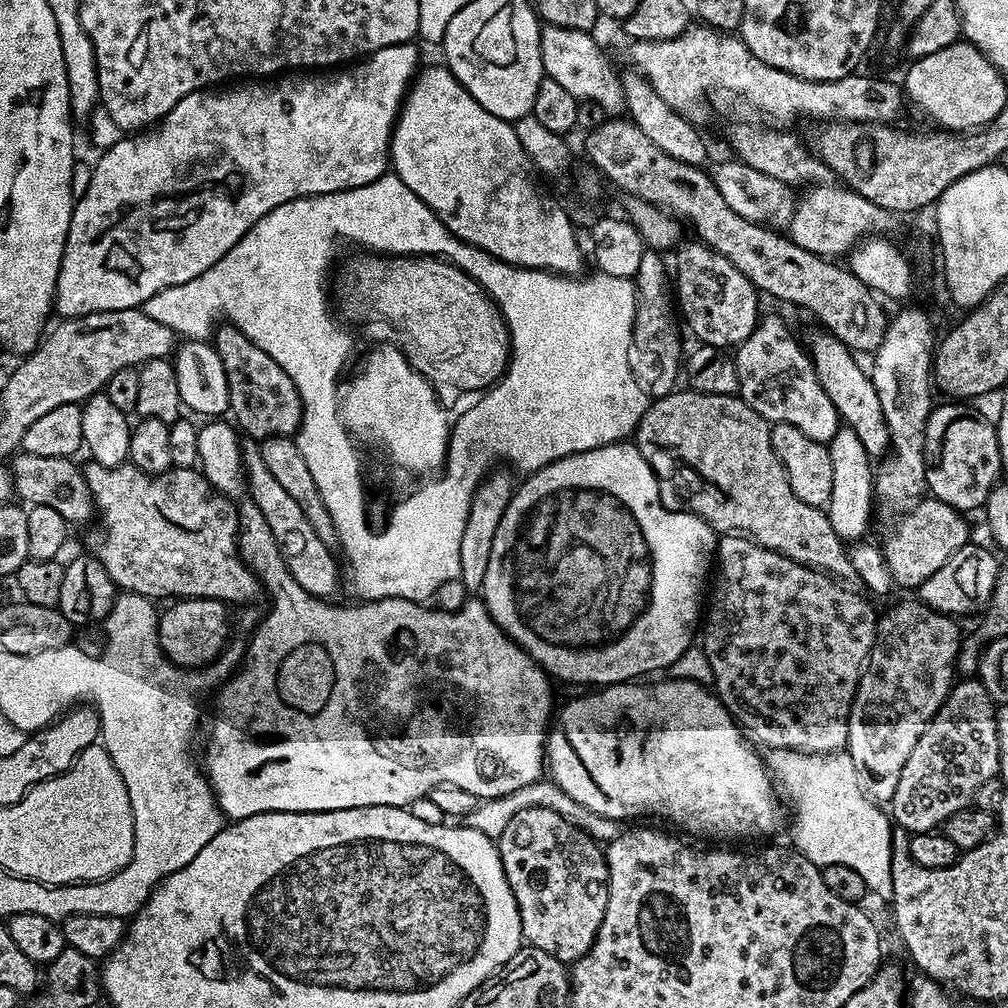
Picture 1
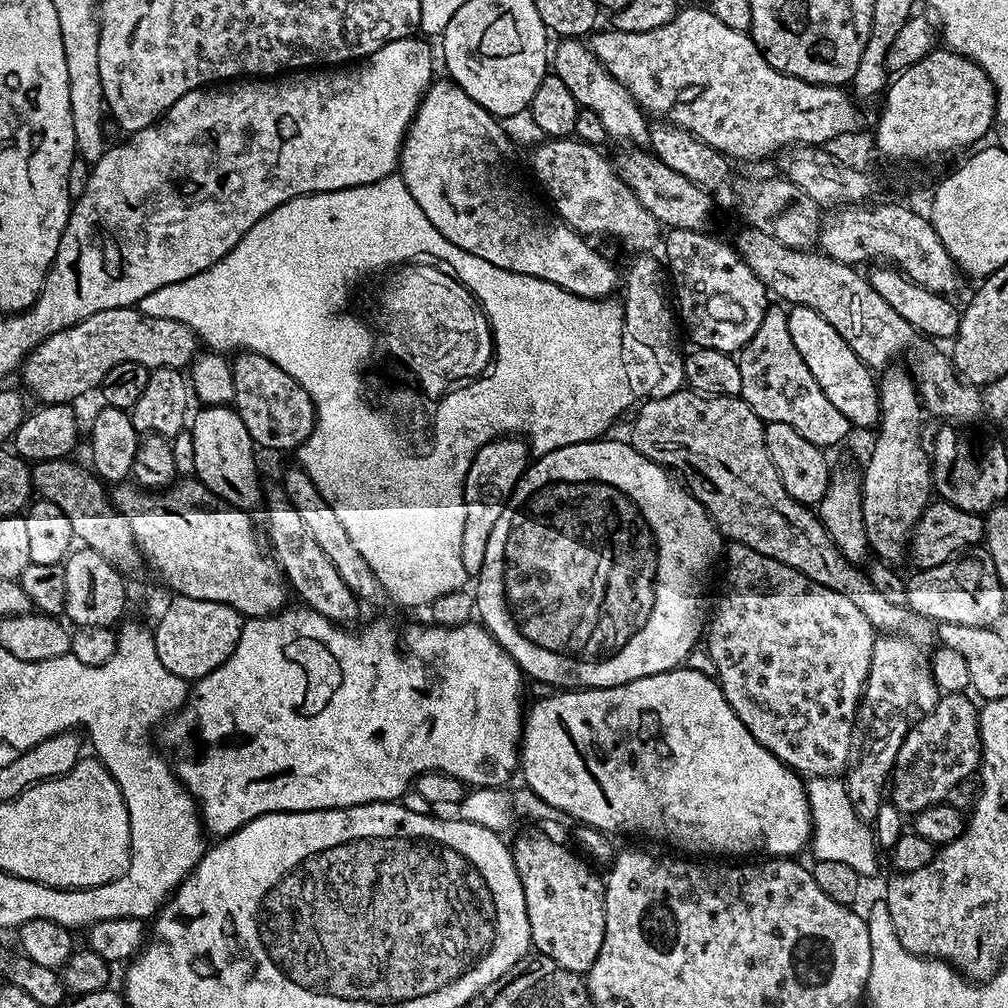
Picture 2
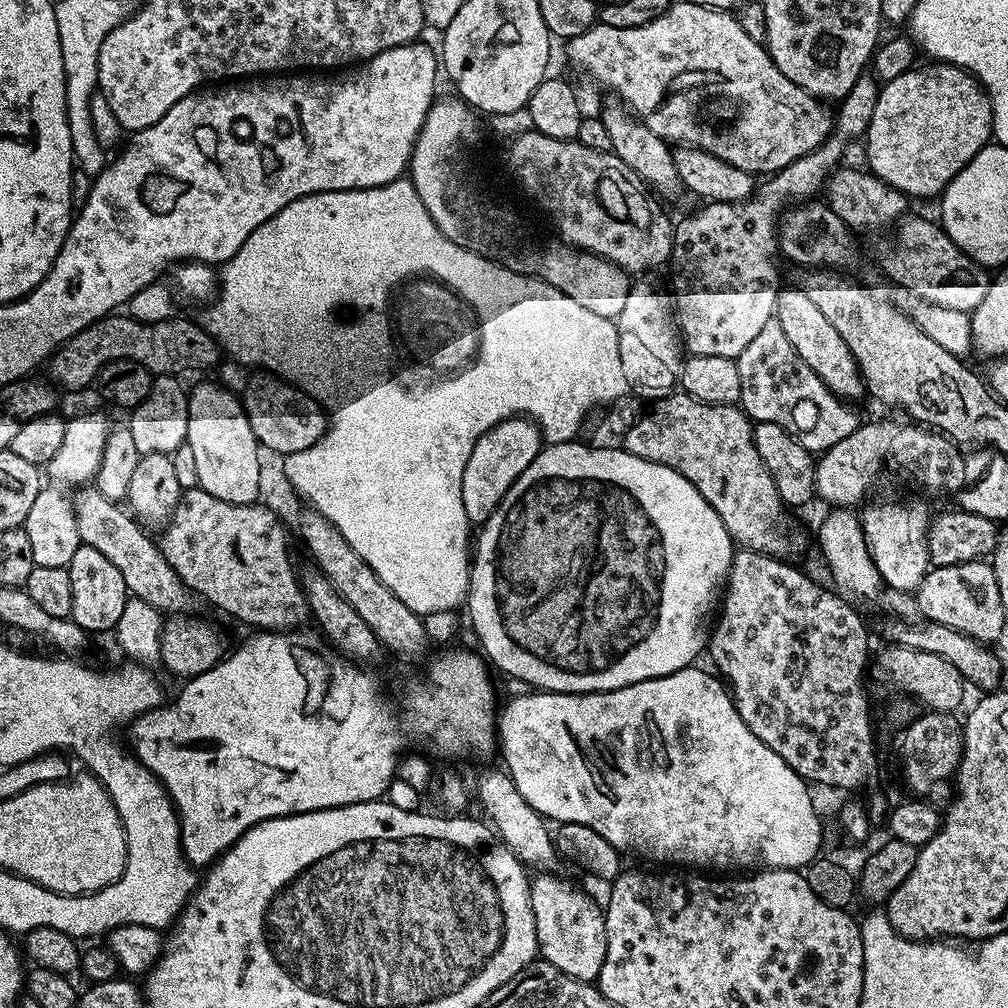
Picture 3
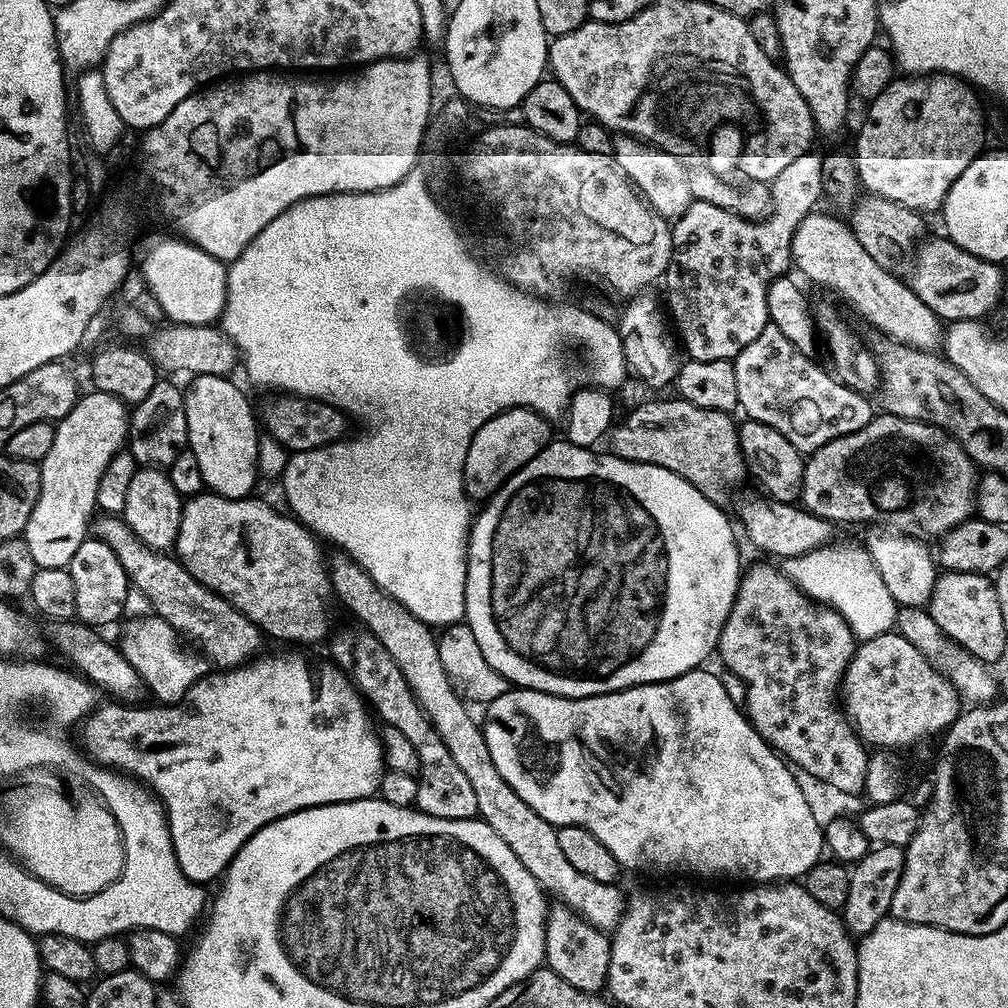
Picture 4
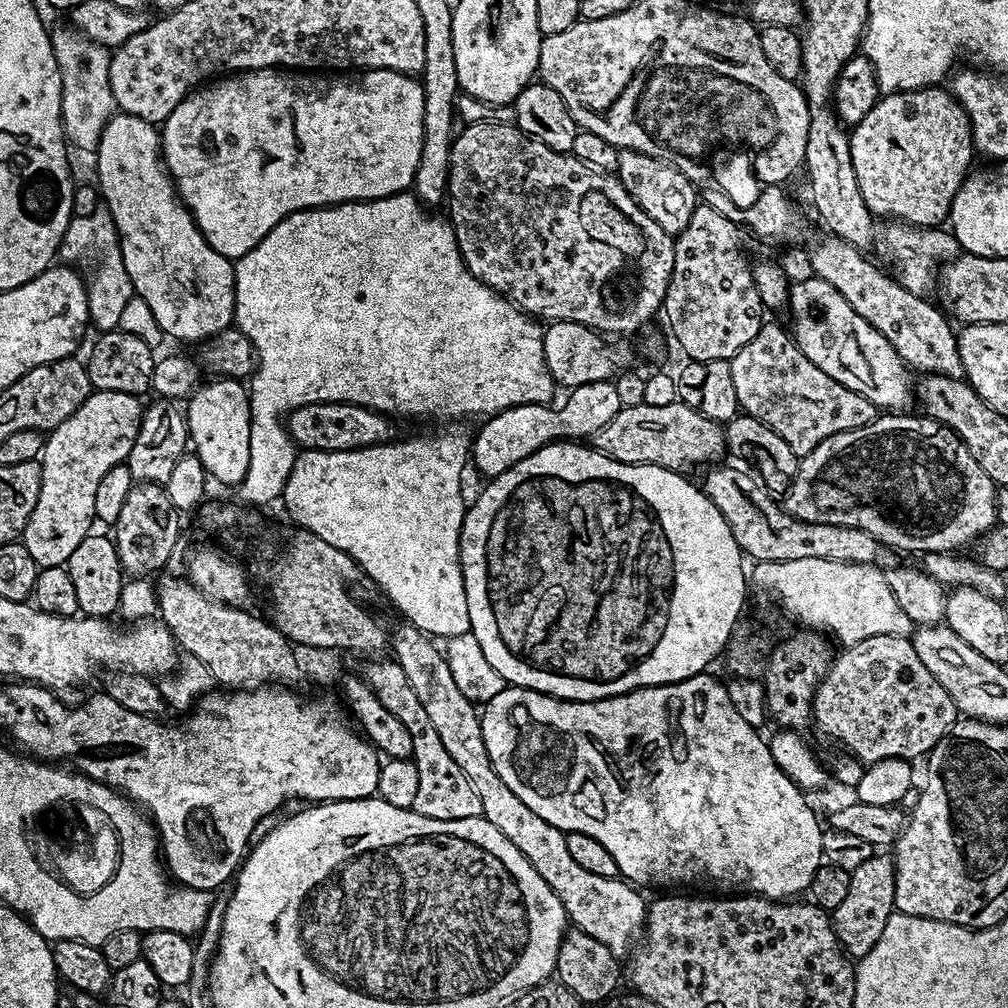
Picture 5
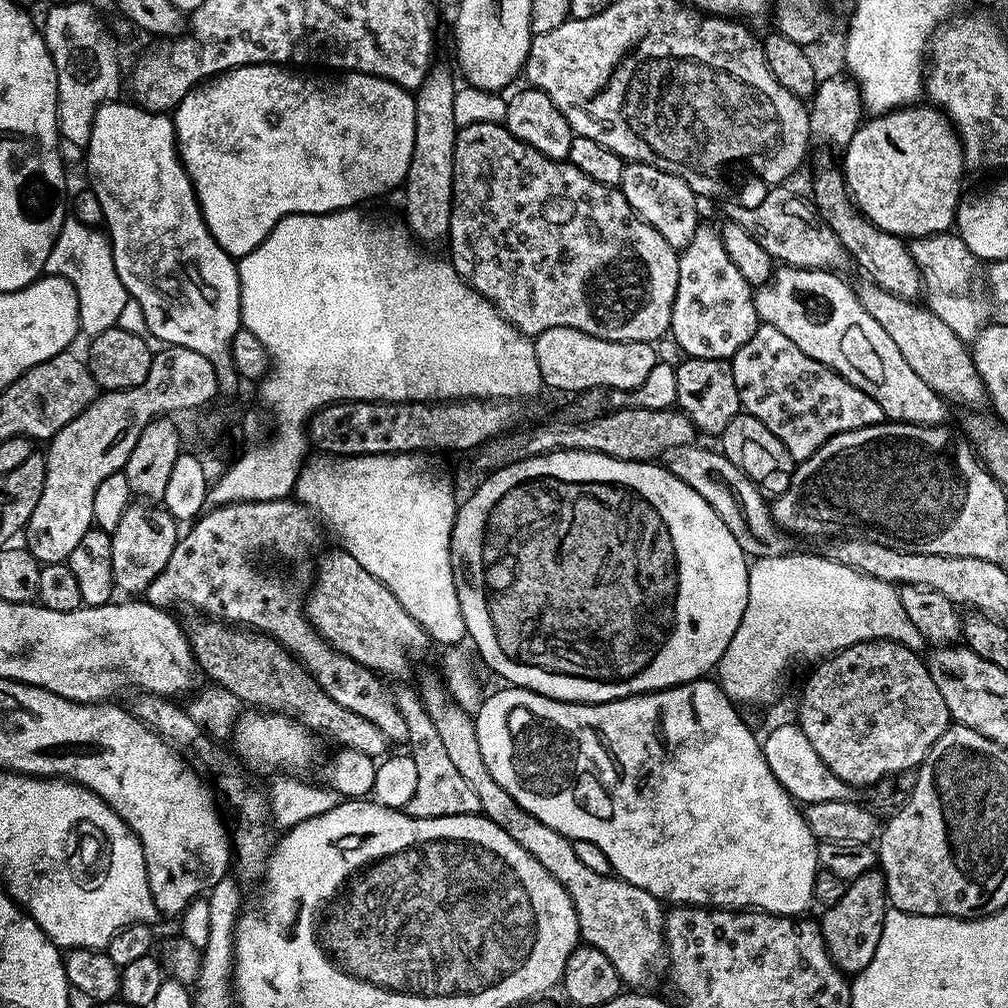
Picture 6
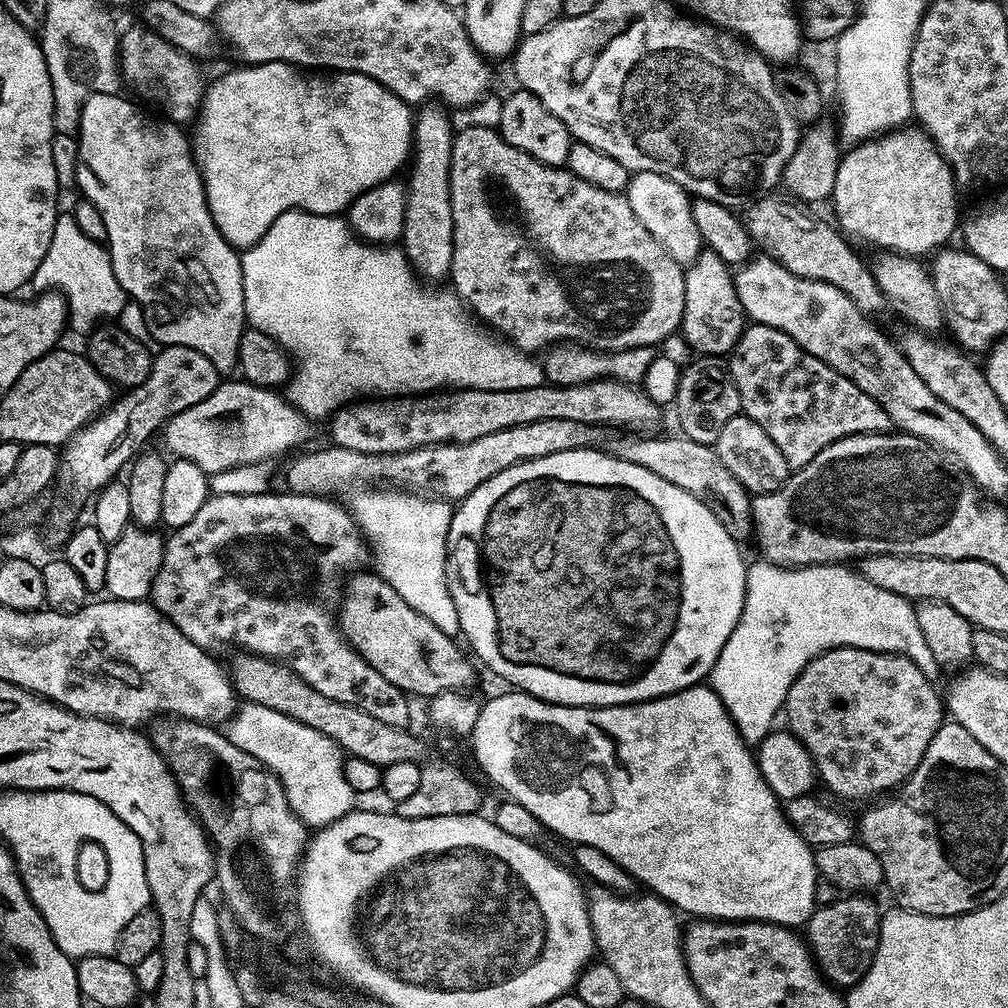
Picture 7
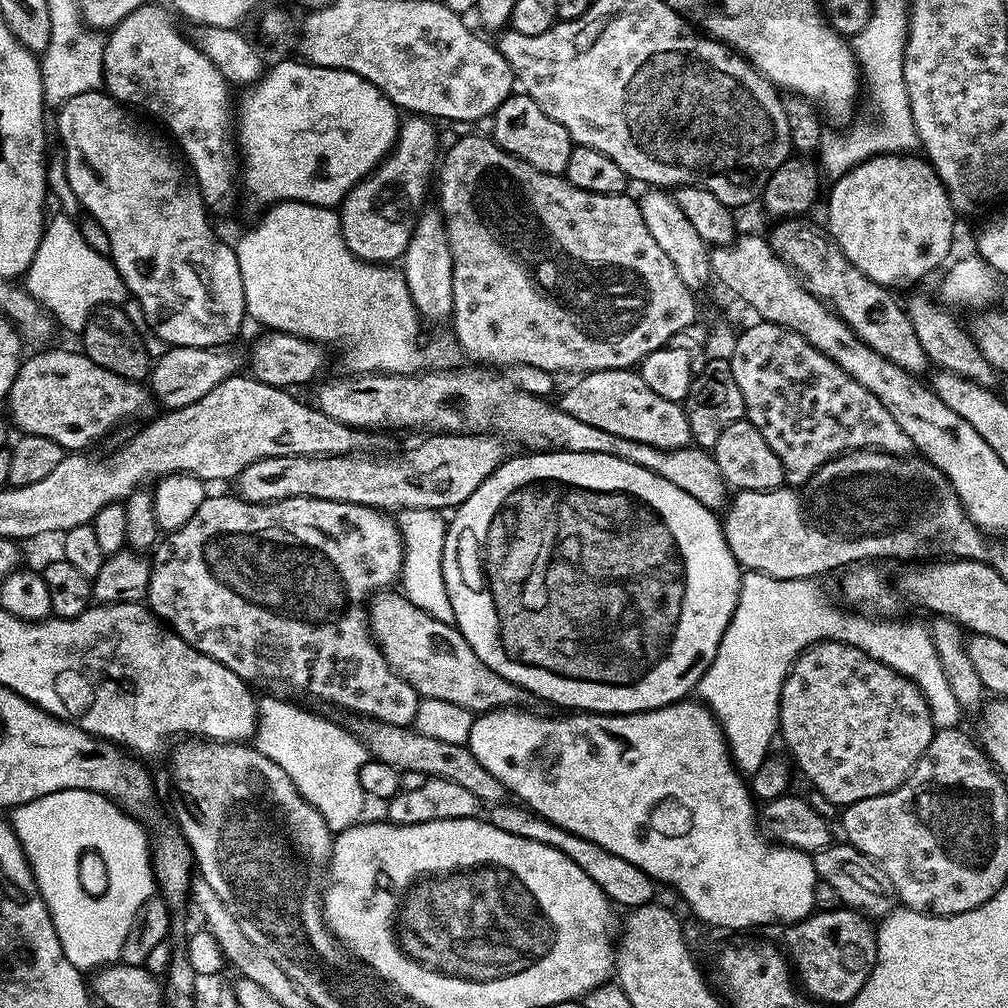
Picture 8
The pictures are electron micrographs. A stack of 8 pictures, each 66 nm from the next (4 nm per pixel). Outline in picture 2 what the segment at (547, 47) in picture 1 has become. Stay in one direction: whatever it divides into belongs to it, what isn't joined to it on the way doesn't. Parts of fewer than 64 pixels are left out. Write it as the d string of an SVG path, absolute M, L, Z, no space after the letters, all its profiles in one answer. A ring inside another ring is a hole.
M564 38L555 45L550 56L551 71L570 89L570 94L574 94L576 103L581 108L594 110L598 114L598 119L602 121L602 126L606 126L609 137L614 141L625 140L628 146L644 146L649 143L648 130L650 120L642 111L636 99L609 74L600 64L600 60L593 54L591 47L580 38Z

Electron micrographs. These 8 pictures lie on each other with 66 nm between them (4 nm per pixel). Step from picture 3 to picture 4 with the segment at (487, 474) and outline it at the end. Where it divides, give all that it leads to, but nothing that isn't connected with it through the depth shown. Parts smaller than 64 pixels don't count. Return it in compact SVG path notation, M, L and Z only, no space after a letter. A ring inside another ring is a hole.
M508 408L479 428L471 439L463 467L464 488L469 499L487 501L531 458L553 441L551 421L532 408Z

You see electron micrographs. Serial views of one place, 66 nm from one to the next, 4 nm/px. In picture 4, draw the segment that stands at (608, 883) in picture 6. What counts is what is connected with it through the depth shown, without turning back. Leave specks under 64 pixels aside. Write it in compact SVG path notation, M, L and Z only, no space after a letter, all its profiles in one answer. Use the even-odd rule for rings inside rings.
M336 554L336 557L327 561L328 580L332 583L332 594L337 601L341 600L354 615L359 623L382 646L386 646L390 658L398 662L398 670L406 678L410 690L416 695L420 708L428 715L428 721L436 728L436 733L442 738L446 750L450 750L454 762L466 774L470 786L474 790L474 798L478 798L478 816L514 850L518 862L534 874L549 897L557 896L559 903L574 909L586 922L590 922L601 932L608 934L616 929L618 922L624 916L626 907L625 893L620 893L617 885L606 882L596 882L587 874L582 874L569 863L563 854L560 845L559 831L546 818L542 818L498 774L498 766L490 758L490 750L486 746L484 729L479 723L472 721L468 713L469 705L455 692L447 677L446 669L442 666L437 644L437 633L429 625L424 624L402 602L398 602L376 585L374 578L365 570L358 561L347 554Z

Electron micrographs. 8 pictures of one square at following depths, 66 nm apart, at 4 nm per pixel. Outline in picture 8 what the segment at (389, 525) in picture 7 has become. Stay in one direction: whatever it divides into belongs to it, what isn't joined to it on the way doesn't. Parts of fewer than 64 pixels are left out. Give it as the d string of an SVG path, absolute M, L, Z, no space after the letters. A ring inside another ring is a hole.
M435 508L407 510L399 517L400 536L404 539L404 565L400 567L402 591L414 606L426 610L434 618L447 624L453 623L450 594L446 594L446 582L442 574L442 558L444 557L444 533L446 520Z

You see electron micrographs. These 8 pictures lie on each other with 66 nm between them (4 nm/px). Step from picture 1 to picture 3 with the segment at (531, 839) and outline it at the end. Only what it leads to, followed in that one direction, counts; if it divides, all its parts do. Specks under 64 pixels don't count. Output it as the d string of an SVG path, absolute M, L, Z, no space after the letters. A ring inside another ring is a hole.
M536 874L531 877L534 910L534 926L538 952L562 974L570 974L579 980L595 981L606 958L606 934L604 933L604 908L596 905L580 888L568 880L552 874Z

